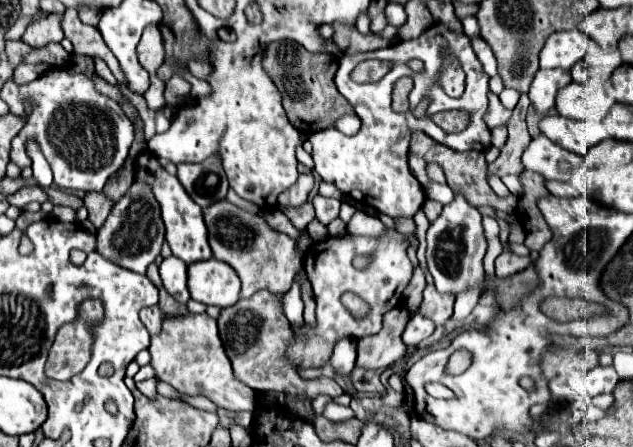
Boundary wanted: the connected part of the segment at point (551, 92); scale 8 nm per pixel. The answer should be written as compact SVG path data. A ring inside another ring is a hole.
M539 70L533 78L533 84L529 88L529 98L535 106L535 110L543 116L555 106L555 94L559 88L567 86L571 82L571 74L567 70Z

